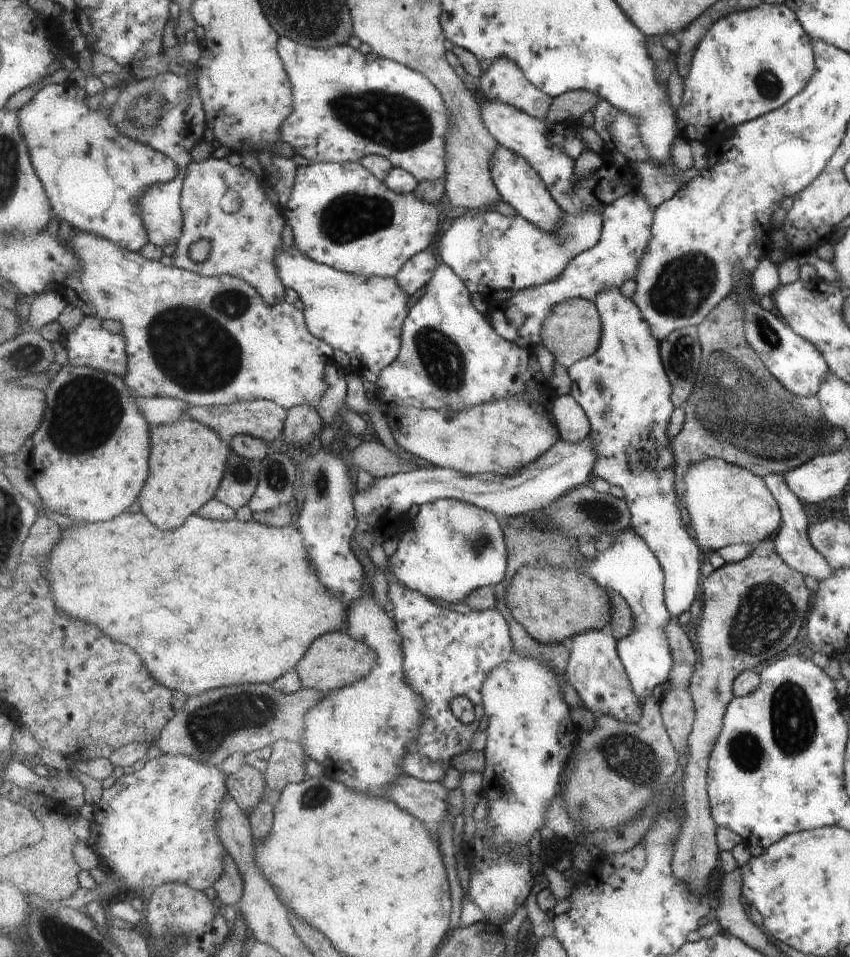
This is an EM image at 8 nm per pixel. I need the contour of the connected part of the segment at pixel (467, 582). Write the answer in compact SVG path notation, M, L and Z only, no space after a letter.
M440 499L422 506L417 516L405 526L405 535L398 550L390 558L389 568L398 580L411 589L419 590L430 600L446 600L456 606L466 604L474 592L499 585L508 572L508 546L499 515L458 499Z

